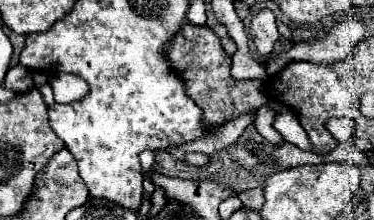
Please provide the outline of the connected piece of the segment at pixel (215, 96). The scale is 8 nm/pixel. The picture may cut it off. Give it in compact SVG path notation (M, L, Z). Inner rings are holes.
M183 24L165 52L171 66L185 78L187 94L205 110L209 126L221 126L249 108L259 108L267 102L261 80L235 80L231 76L231 56L225 52L221 38L209 26Z

